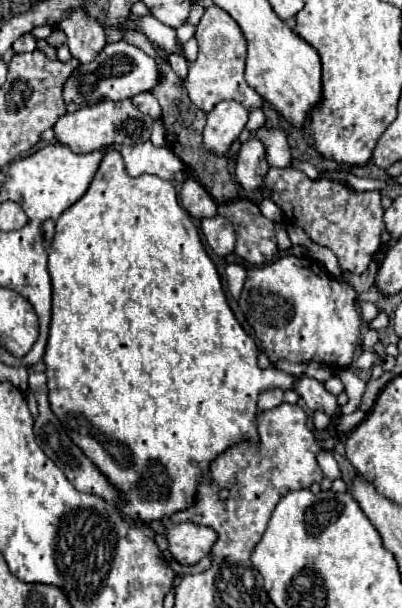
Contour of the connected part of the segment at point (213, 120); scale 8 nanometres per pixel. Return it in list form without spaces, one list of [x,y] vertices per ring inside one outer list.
[[[220,101],[212,113],[208,113],[208,123],[202,131],[204,147],[210,153],[226,155],[230,145],[238,139],[240,131],[248,121],[248,111],[236,101]]]

